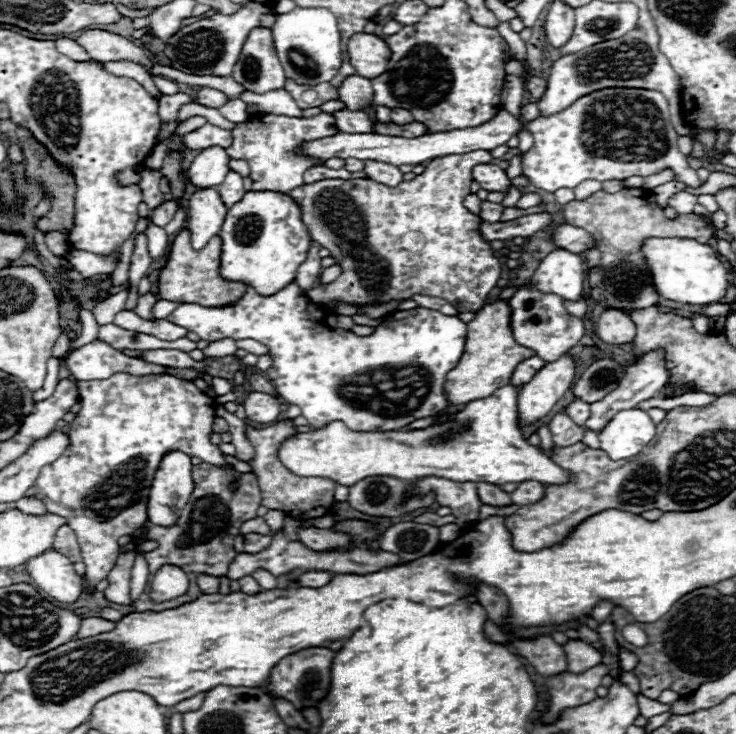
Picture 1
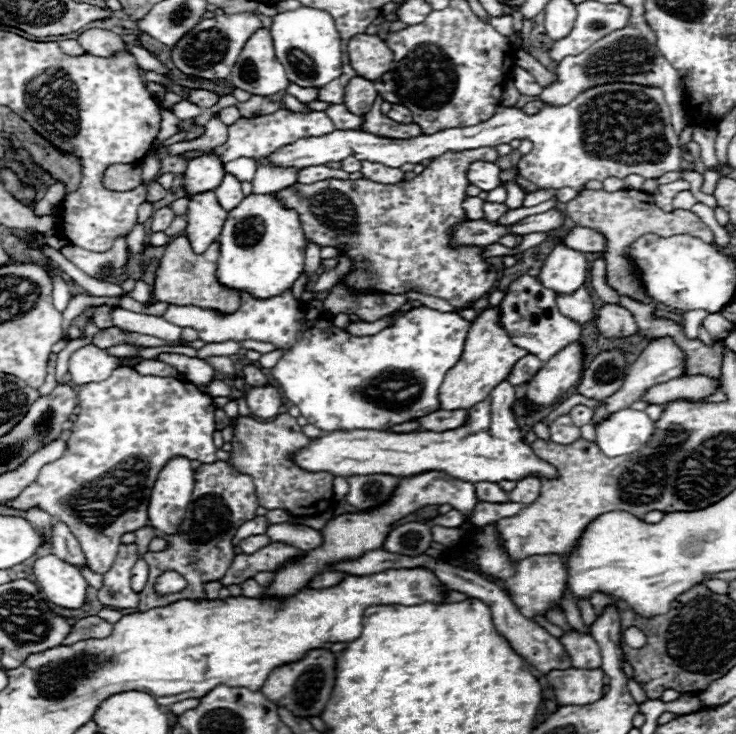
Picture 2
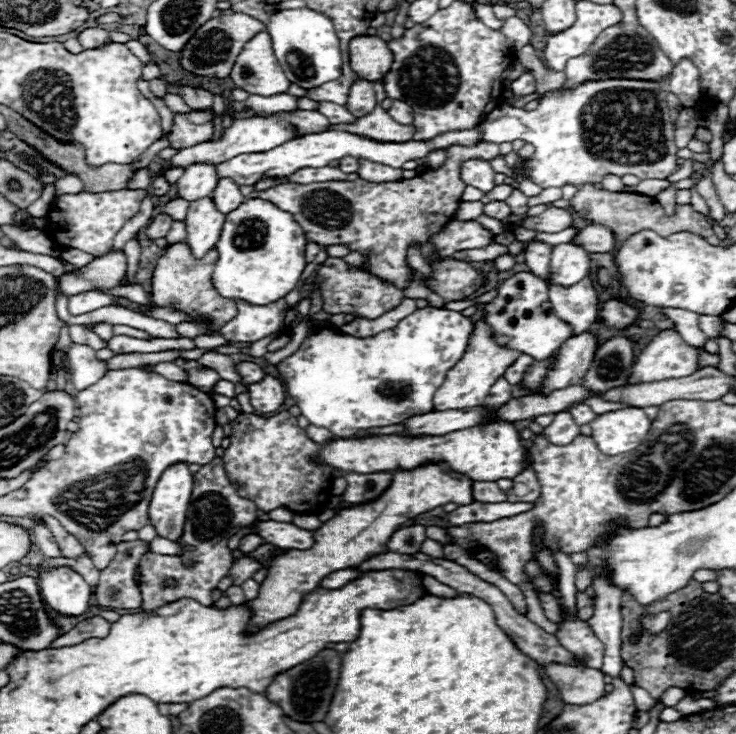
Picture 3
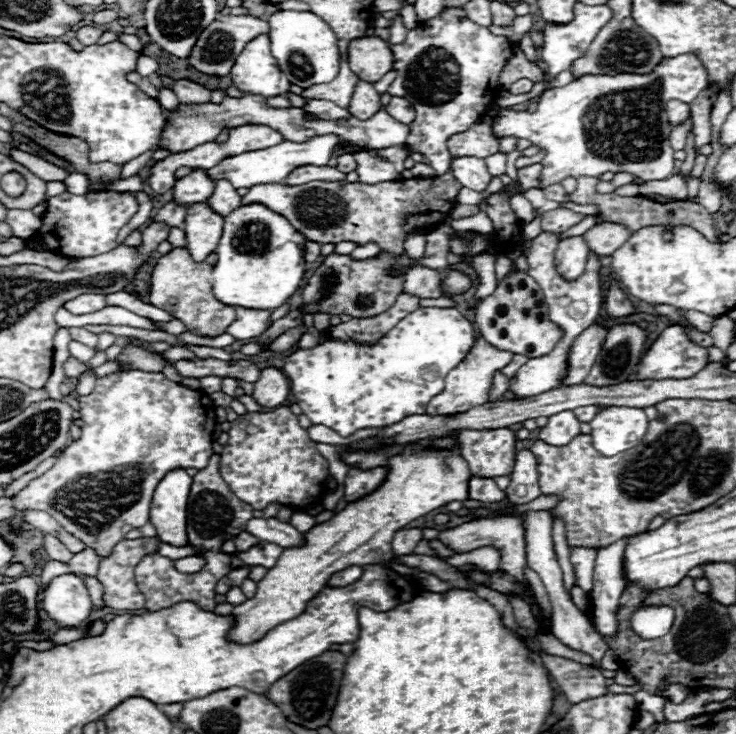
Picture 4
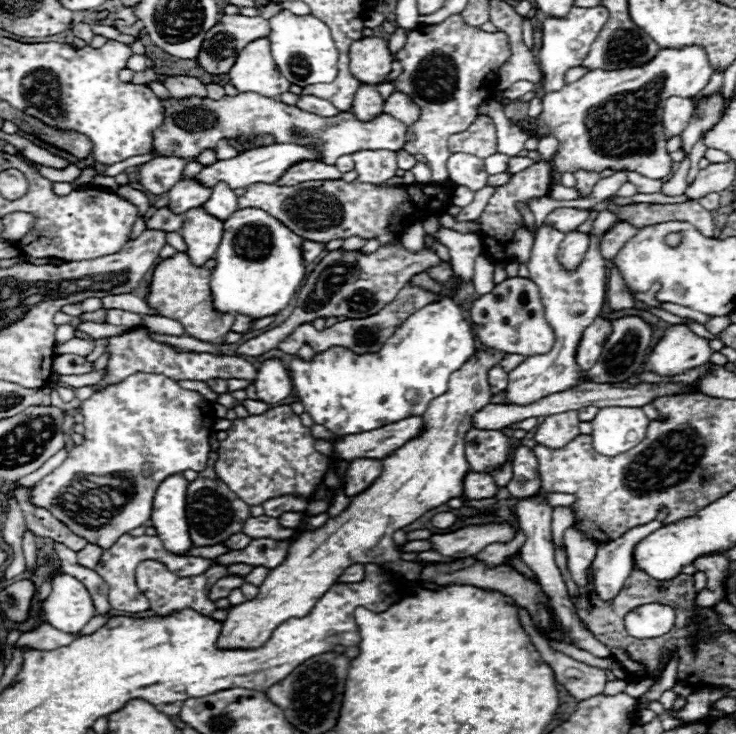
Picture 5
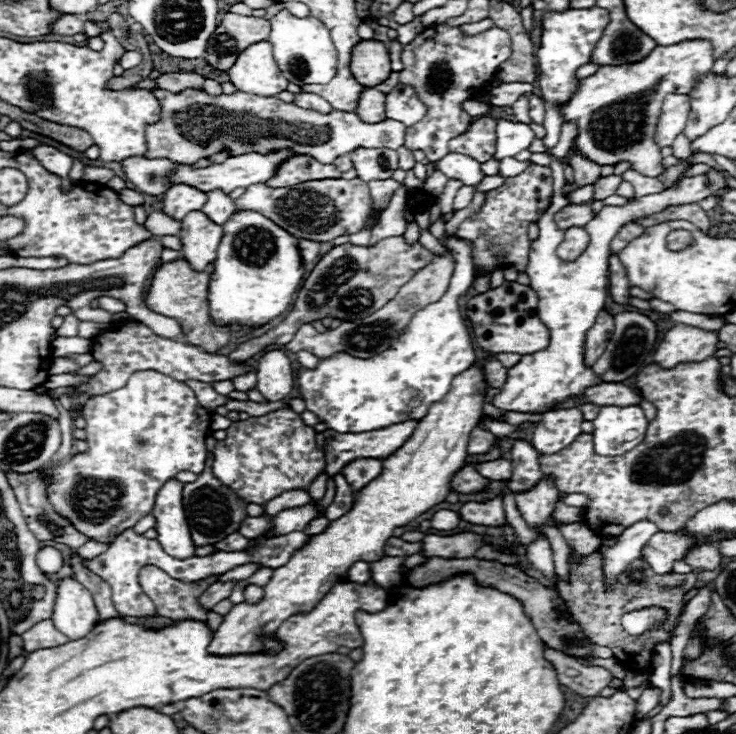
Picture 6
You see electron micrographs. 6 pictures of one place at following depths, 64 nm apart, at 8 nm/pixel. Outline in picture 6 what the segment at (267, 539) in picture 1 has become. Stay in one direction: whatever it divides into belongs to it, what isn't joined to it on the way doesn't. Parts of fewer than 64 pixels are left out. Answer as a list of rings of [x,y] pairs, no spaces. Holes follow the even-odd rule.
[[[230,534],[228,538],[216,542],[214,546],[222,552],[236,552],[236,550],[244,550],[248,546],[248,538],[244,538],[242,534]]]

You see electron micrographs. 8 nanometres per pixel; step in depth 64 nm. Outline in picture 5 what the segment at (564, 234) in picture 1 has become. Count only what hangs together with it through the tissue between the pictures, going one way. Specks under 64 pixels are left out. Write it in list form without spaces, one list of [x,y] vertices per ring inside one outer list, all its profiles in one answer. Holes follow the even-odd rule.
[[[618,222],[618,226],[612,226],[612,230],[608,230],[608,234],[602,236],[602,242],[600,242],[600,254],[606,258],[606,260],[612,260],[618,250],[632,238],[636,236],[638,228],[634,228],[632,224],[626,224],[626,222]]]

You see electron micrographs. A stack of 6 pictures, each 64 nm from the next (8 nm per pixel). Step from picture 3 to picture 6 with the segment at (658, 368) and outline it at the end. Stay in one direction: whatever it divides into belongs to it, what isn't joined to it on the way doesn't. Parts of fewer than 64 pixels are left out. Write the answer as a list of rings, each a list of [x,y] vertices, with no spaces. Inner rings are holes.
[[[676,324],[666,332],[654,352],[654,362],[662,368],[676,368],[682,362],[702,362],[716,352],[716,332]]]

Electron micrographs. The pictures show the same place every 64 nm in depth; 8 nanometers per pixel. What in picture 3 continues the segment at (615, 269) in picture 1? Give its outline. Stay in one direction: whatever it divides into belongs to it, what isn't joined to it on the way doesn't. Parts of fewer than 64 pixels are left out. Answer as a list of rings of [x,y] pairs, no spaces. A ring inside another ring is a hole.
[[[584,184],[578,188],[576,196],[570,200],[570,210],[576,212],[580,218],[584,218],[590,224],[602,224],[608,226],[614,234],[616,234],[616,250],[612,250],[610,254],[616,256],[622,242],[626,242],[632,234],[638,234],[642,230],[654,230],[660,236],[670,236],[676,232],[692,232],[698,234],[702,238],[706,238],[706,242],[710,244],[720,244],[720,240],[714,236],[712,226],[706,222],[706,218],[698,212],[692,210],[692,206],[676,206],[676,212],[672,216],[666,216],[662,206],[650,198],[650,196],[642,196],[642,194],[632,194],[632,192],[608,192],[608,190],[598,190],[592,184]]]

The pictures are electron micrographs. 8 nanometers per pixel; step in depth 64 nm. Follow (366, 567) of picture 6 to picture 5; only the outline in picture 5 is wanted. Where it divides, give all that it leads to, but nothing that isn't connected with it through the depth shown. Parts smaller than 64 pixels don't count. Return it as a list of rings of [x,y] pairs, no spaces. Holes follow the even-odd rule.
[[[356,564],[356,566],[348,566],[348,570],[344,570],[344,574],[336,582],[352,584],[352,582],[360,582],[362,578],[364,578],[364,566]]]

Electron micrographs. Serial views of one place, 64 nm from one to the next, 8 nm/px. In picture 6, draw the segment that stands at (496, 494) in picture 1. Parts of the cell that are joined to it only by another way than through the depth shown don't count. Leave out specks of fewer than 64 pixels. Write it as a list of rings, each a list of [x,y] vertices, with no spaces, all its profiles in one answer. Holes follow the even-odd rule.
[[[472,464],[464,466],[452,480],[452,486],[460,494],[484,494],[488,488],[488,478],[480,476]]]

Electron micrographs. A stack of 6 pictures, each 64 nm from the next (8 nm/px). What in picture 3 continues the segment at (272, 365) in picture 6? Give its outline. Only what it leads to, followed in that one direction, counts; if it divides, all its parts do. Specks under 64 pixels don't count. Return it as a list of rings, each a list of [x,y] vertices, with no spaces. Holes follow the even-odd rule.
[[[264,376],[262,382],[248,386],[250,404],[256,414],[274,414],[282,406],[286,398],[284,384],[274,376]]]

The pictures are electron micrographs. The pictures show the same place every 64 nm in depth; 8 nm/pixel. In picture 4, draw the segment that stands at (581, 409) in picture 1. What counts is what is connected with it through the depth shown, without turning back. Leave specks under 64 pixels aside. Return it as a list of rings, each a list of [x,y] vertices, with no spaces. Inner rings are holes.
[[[582,406],[582,408],[576,408],[576,410],[572,410],[572,412],[576,414],[578,422],[590,422],[590,420],[594,420],[598,408],[596,408],[596,406]]]

